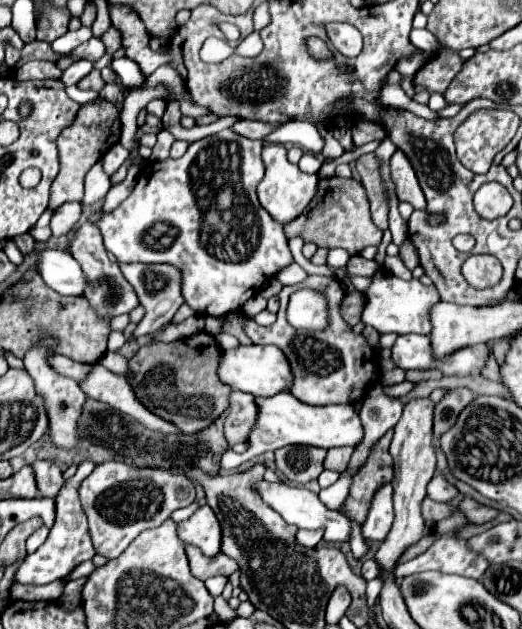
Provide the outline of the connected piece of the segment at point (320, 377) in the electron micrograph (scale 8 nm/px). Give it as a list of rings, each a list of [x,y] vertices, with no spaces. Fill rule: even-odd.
[[[307,276],[303,282],[295,286],[283,286],[279,292],[279,318],[273,326],[259,326],[253,318],[243,324],[247,336],[253,340],[253,344],[275,344],[281,348],[291,362],[293,374],[295,374],[295,384],[291,388],[291,394],[307,404],[313,406],[327,406],[327,404],[355,404],[359,402],[367,388],[379,378],[379,368],[377,368],[377,352],[369,346],[363,334],[355,334],[351,324],[347,324],[341,316],[341,302],[345,298],[345,292],[339,284],[337,278],[329,276]],[[297,288],[313,288],[319,290],[327,296],[329,300],[329,314],[331,314],[331,324],[325,332],[305,332],[305,330],[293,330],[287,320],[285,320],[285,308],[289,302],[291,292]]]

